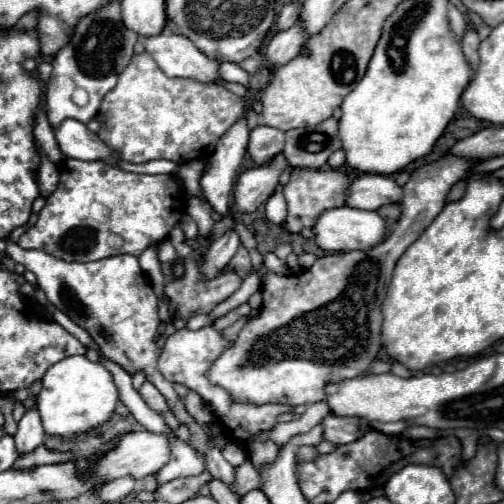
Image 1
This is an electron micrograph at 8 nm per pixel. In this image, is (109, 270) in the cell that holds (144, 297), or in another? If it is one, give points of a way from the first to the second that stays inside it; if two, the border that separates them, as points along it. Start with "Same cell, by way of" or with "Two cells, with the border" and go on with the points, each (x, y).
Same cell, by way of (144, 296), (130, 292)

